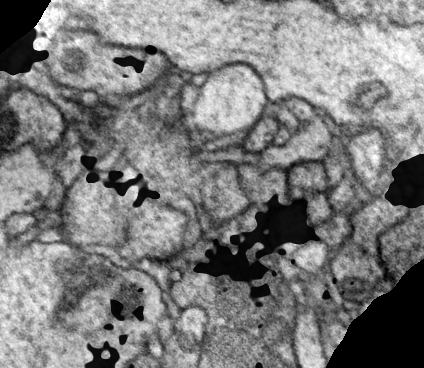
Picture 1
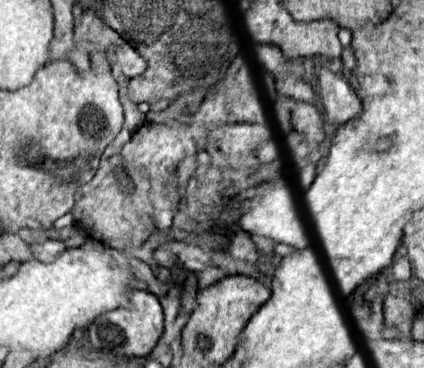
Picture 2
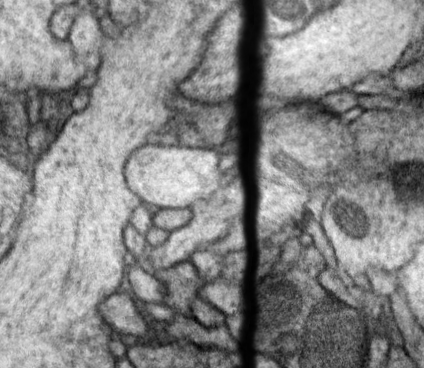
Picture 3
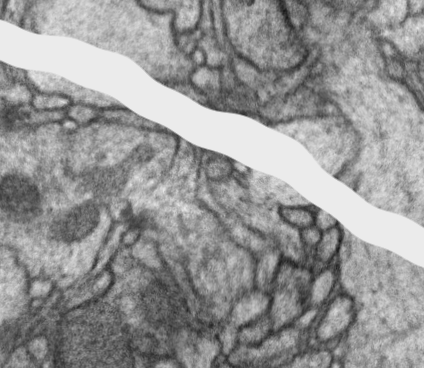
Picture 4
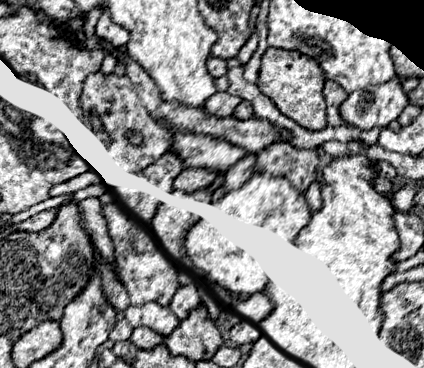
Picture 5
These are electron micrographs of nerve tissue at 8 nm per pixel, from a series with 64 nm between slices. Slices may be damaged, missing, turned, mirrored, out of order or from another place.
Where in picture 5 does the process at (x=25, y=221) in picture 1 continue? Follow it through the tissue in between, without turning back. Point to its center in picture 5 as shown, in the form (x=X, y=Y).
(x=106, y=29)

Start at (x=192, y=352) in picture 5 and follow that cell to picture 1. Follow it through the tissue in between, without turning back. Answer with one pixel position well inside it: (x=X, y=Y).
(x=302, y=177)

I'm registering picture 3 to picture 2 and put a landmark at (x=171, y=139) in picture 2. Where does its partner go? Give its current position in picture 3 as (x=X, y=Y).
(x=265, y=212)

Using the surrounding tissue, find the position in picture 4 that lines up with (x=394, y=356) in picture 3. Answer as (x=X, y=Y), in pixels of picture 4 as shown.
(x=23, y=357)

